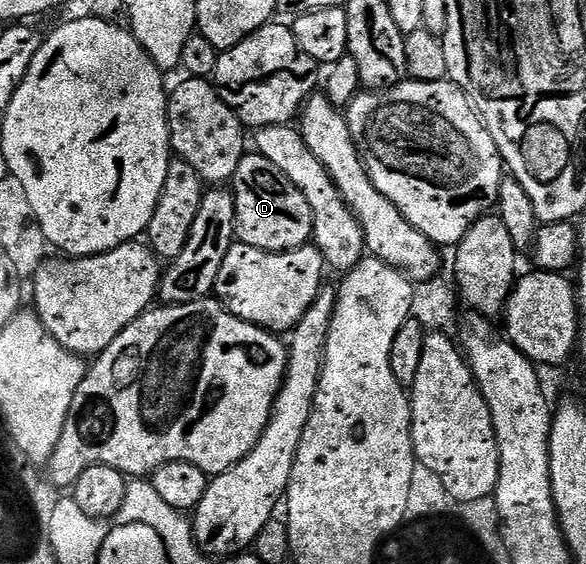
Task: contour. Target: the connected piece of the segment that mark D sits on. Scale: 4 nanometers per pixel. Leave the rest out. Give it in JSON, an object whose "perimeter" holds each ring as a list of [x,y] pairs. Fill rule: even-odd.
{"perimeter":[[[245,152],[242,163],[238,163],[238,171],[232,176],[230,188],[236,204],[239,244],[258,247],[267,253],[289,253],[312,241],[312,212],[306,195],[261,153]]]}

